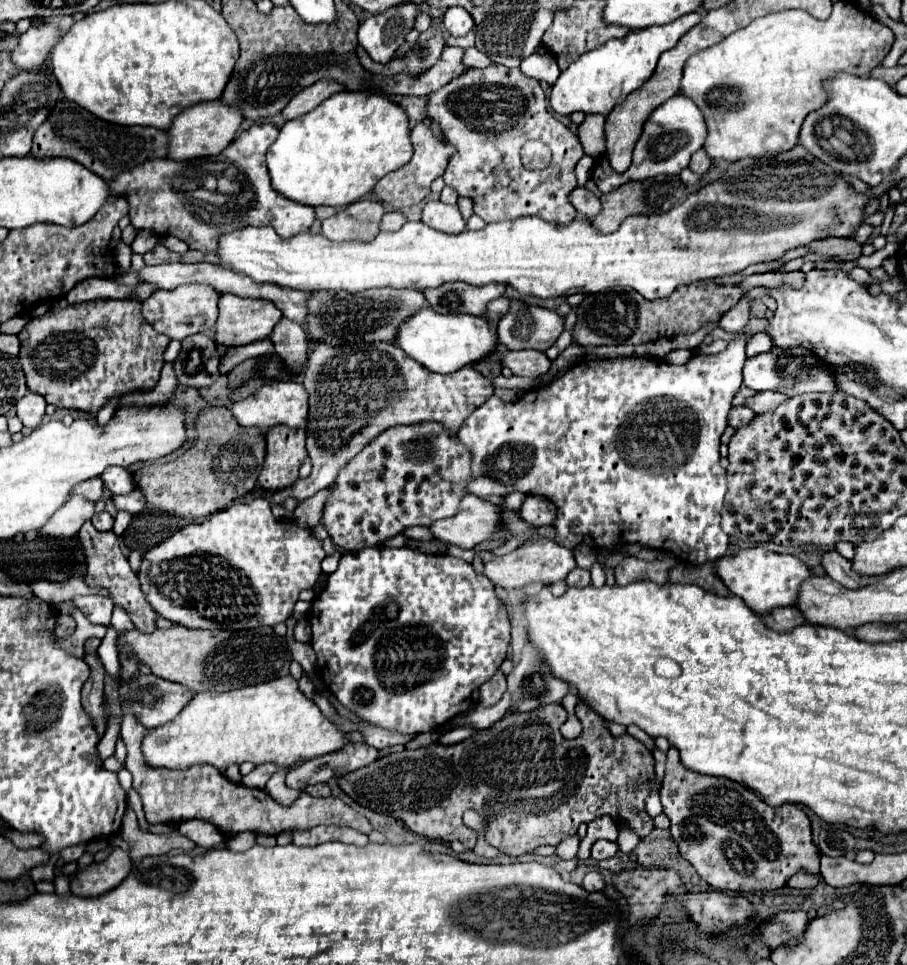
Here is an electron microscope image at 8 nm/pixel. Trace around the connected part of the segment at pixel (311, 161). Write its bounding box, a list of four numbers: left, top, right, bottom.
[266,92,412,208]

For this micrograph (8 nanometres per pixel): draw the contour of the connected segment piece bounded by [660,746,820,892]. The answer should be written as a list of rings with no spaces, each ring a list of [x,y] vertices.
[[[670,746],[666,754],[666,772],[660,788],[660,798],[664,806],[664,814],[670,818],[670,832],[678,844],[680,854],[696,868],[696,872],[718,890],[734,890],[734,892],[766,892],[776,890],[786,884],[786,880],[798,870],[806,870],[810,874],[820,874],[820,854],[810,836],[810,820],[806,812],[796,804],[768,806],[762,798],[758,798],[750,788],[732,782],[728,778],[704,776],[692,772],[682,766],[678,750]]]

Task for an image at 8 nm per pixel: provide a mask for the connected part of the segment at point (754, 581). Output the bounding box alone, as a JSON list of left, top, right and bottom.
[716,548,812,616]

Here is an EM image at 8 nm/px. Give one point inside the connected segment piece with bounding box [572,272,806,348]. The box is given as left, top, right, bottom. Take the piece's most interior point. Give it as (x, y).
(618, 316)

